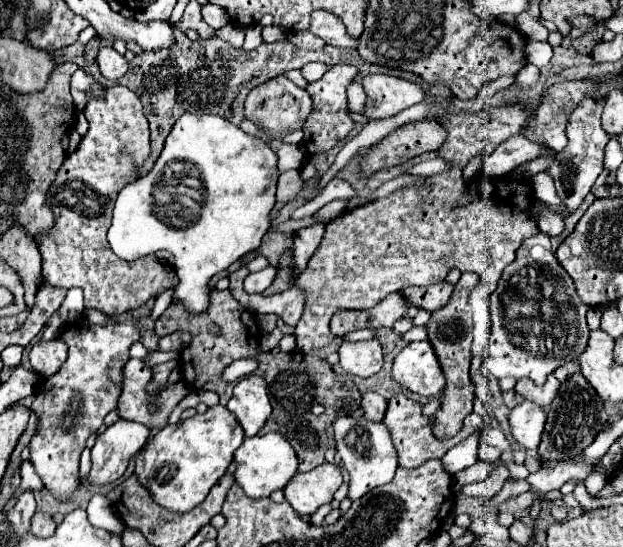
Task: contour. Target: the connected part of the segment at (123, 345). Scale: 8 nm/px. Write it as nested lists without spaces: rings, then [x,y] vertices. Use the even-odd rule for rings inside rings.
[[[87,317],[65,323],[61,339],[69,347],[69,357],[61,371],[39,383],[31,411],[37,415],[39,429],[29,443],[31,461],[43,485],[59,499],[71,497],[79,487],[79,457],[87,437],[95,433],[109,411],[117,407],[123,389],[123,367],[129,349],[141,339],[141,325],[135,321],[95,325]]]

